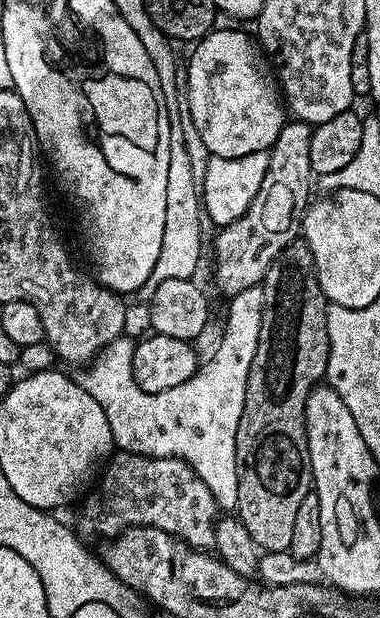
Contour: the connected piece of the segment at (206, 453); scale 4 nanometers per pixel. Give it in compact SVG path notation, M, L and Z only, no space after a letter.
M262 284L230 296L228 303L226 332L213 355L198 368L192 379L173 389L149 393L137 385L131 372L136 340L130 339L127 333L96 355L84 370L88 371L81 376L89 397L105 409L111 437L116 444L127 444L133 453L154 459L183 459L197 473L197 477L205 481L220 508L234 508L239 502L235 438L245 405L248 371L259 340L264 309Z

